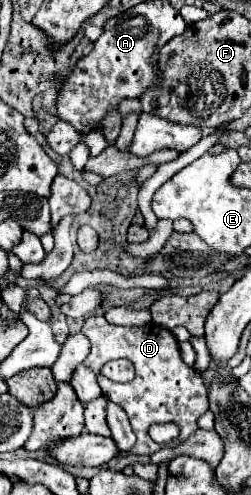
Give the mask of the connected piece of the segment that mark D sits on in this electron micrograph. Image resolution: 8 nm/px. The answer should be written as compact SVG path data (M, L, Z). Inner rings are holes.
M90 315L84 321L82 333L90 341L90 353L84 359L84 365L90 367L98 375L98 385L104 395L120 405L136 433L136 443L130 451L118 453L118 457L142 457L160 451L162 447L176 447L186 441L198 427L196 421L208 411L208 391L200 375L196 375L180 357L180 347L176 337L166 327L158 327L156 323L146 323L142 327L124 327L112 325L102 315ZM112 359L128 359L134 363L136 377L130 383L114 383L100 373L100 369ZM152 423L176 423L180 427L180 435L166 445L158 445L150 439L148 427Z

